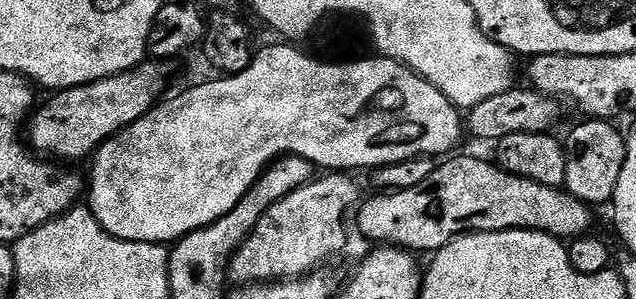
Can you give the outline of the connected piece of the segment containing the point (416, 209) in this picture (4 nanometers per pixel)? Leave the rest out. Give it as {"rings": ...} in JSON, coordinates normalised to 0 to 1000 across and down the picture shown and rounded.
{"rings":[[[715,525],[692,538],[681,589],[675,589],[668,615],[656,615],[656,629],[596,642],[591,645],[591,662],[583,662],[579,676],[575,666],[557,719],[566,789],[590,809],[583,816],[624,823],[642,843],[687,843],[695,823],[704,823],[714,796],[748,776],[761,783],[783,769],[849,769],[881,803],[903,803],[928,773],[923,766],[929,756],[931,692],[903,662],[890,632],[844,615],[830,595],[802,582],[777,538],[772,545],[759,528]]]}

